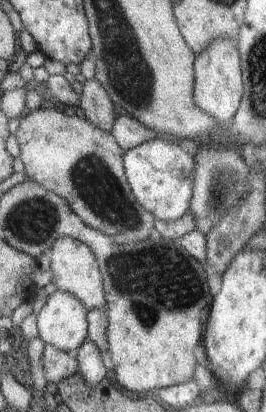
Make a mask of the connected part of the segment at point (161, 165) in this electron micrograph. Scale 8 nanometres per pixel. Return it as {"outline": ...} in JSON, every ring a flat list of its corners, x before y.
{"outline":[[154,139,125,151,123,157,129,183,144,208,157,219,165,221,180,220,189,213,195,173,195,162,191,153,175,141]]}

